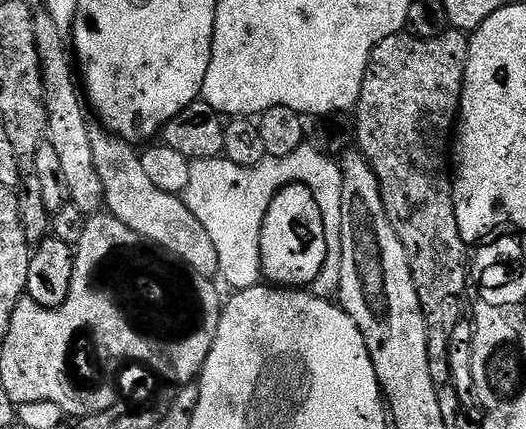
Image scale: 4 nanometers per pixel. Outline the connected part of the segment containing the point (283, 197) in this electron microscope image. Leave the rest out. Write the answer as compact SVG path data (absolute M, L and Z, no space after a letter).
M304 183L282 187L265 213L261 229L263 279L284 289L303 289L310 285L326 263L325 225L316 192Z

